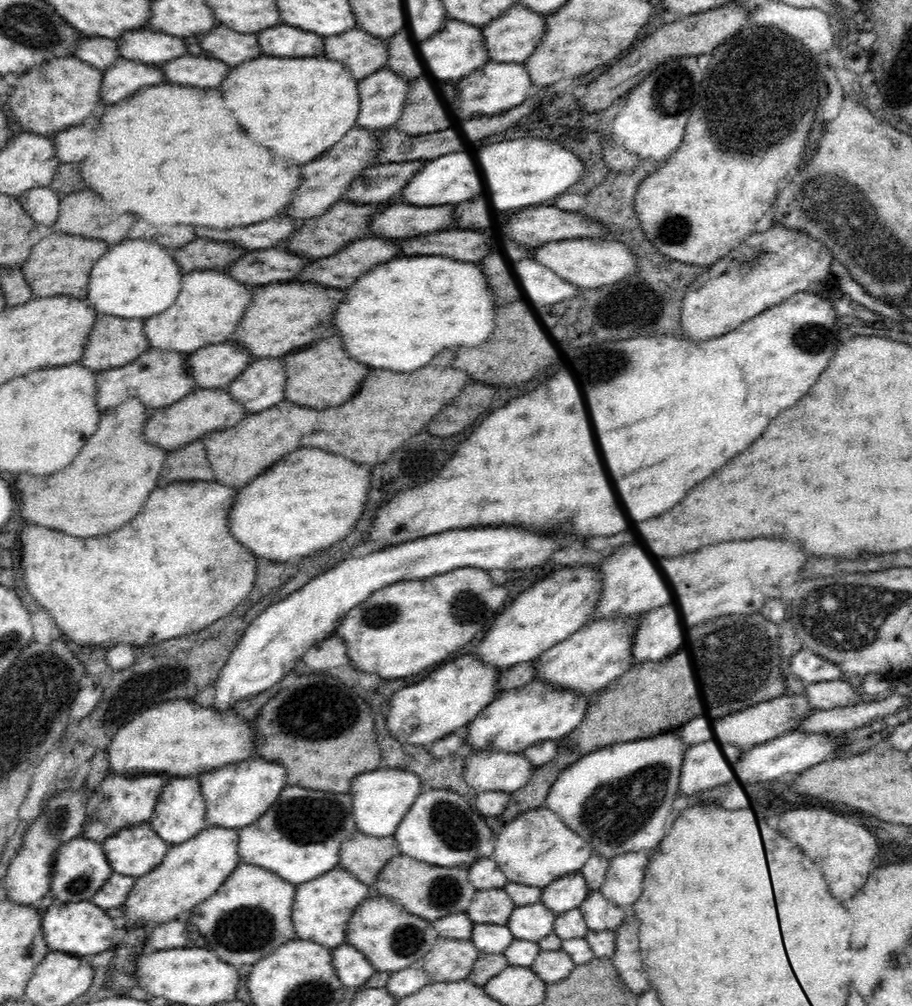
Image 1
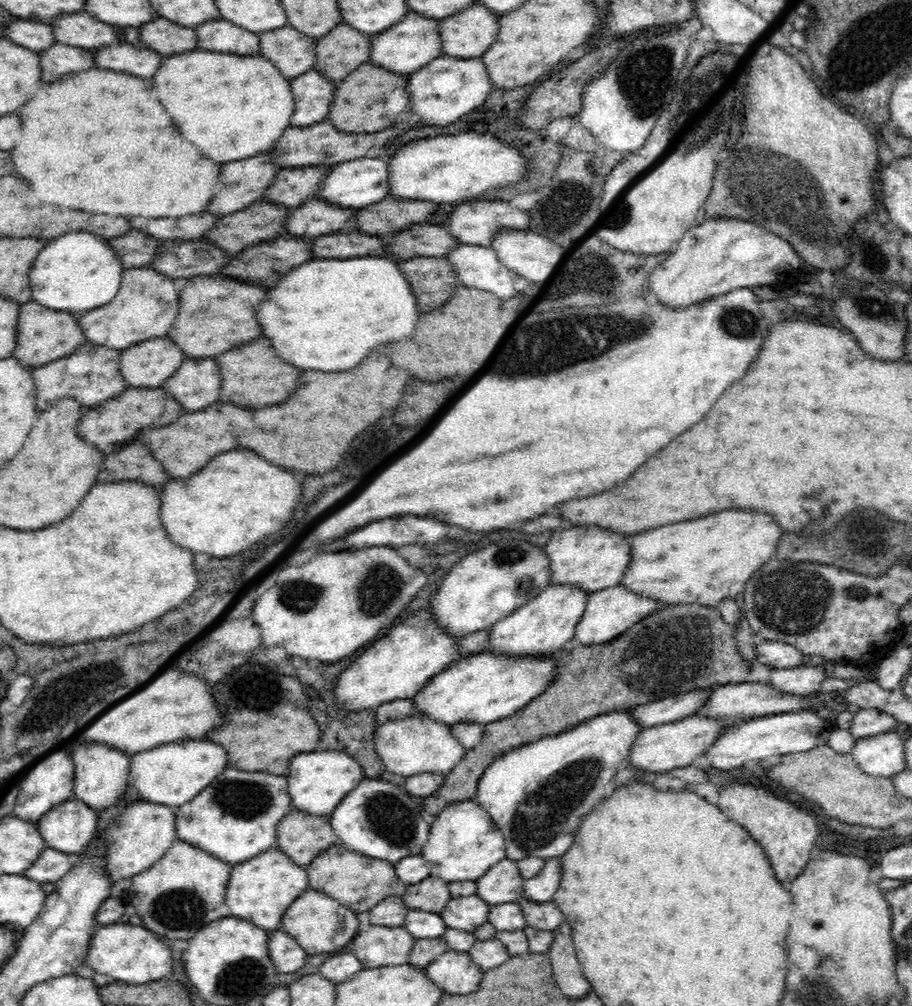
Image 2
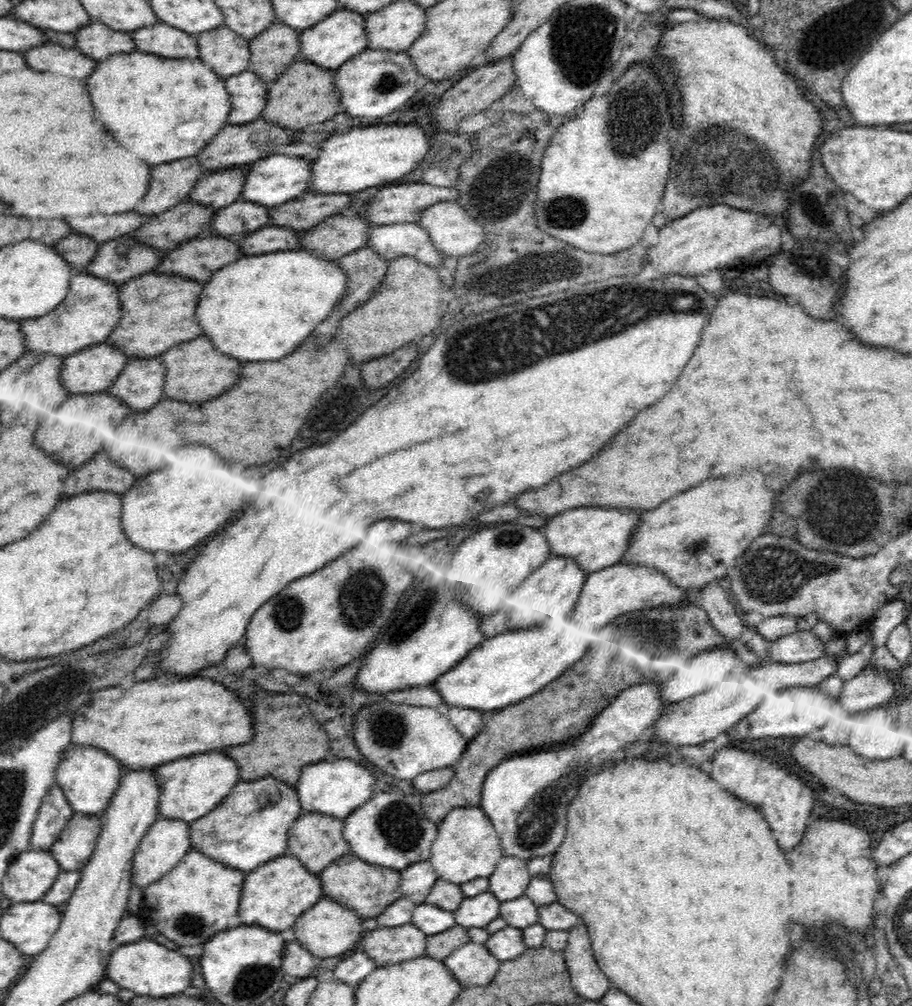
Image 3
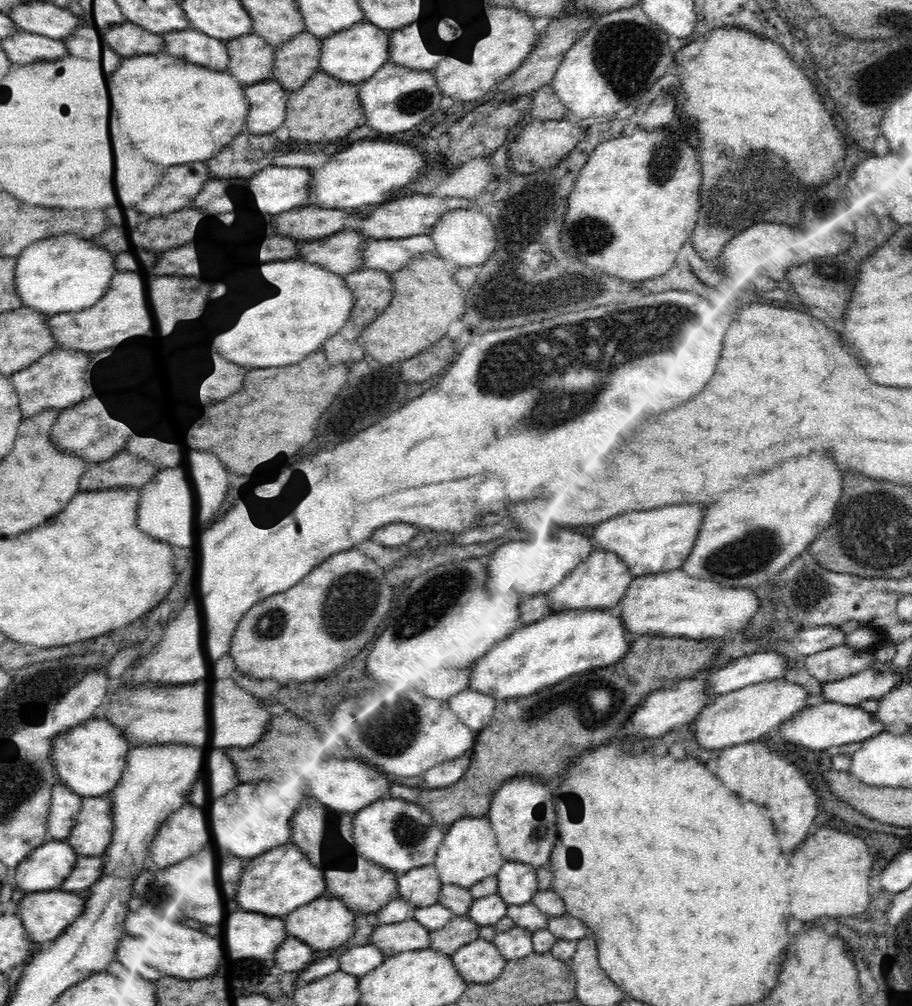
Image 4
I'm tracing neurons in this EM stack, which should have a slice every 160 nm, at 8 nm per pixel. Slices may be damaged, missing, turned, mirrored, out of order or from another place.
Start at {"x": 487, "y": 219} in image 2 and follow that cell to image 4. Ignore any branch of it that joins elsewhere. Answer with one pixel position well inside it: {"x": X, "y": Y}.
{"x": 416, "y": 216}

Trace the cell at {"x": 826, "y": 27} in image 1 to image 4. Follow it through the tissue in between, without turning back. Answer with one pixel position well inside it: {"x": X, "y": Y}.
{"x": 667, "y": 2}

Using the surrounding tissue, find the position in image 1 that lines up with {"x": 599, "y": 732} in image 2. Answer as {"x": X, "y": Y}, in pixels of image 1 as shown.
{"x": 675, "y": 737}

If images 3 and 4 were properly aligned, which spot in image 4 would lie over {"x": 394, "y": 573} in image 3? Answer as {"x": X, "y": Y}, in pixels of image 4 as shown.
{"x": 392, "y": 583}

